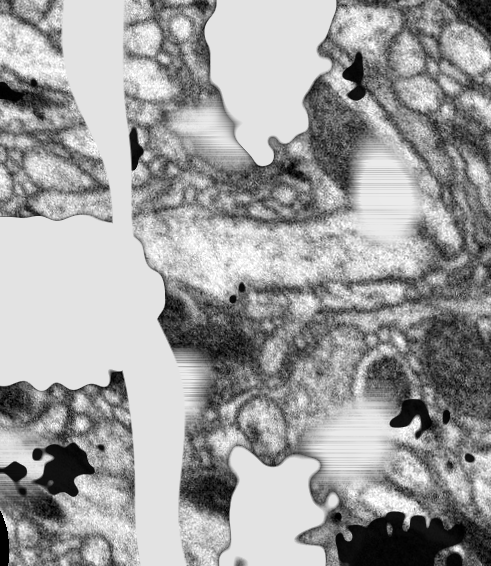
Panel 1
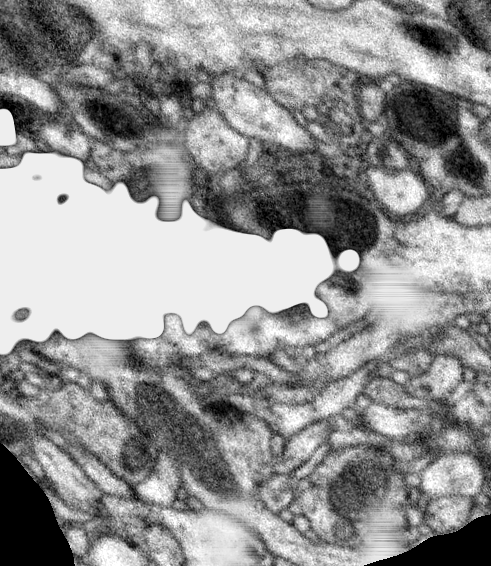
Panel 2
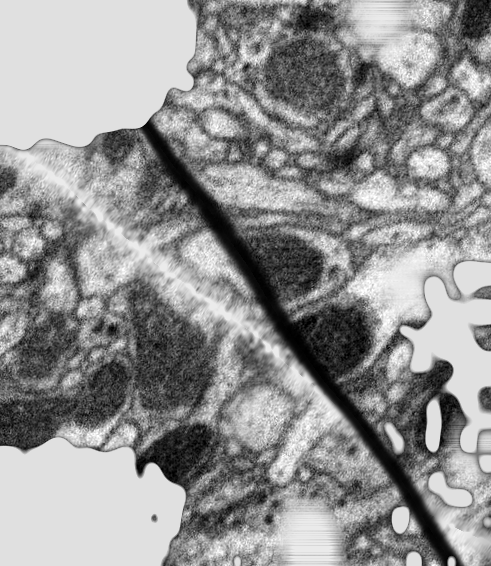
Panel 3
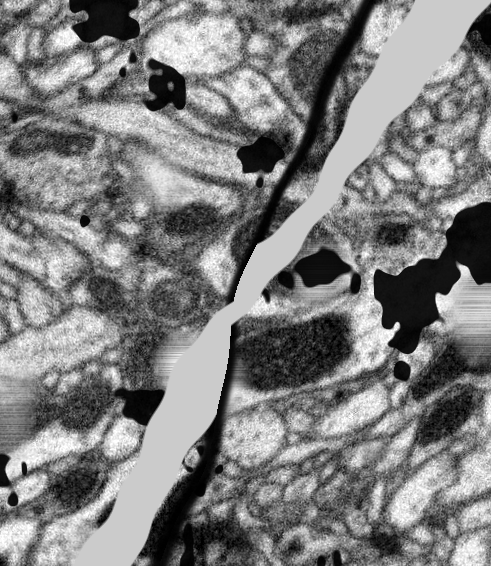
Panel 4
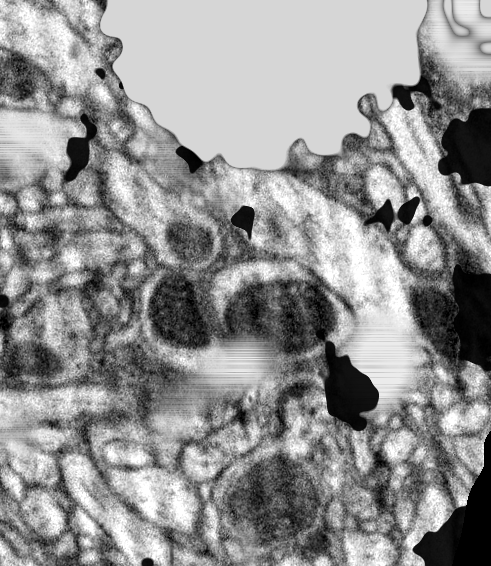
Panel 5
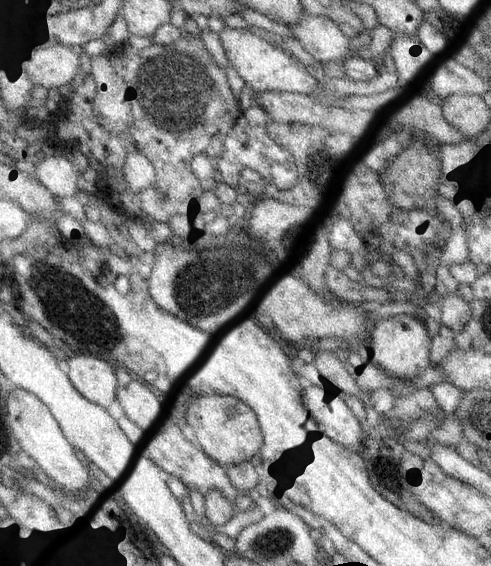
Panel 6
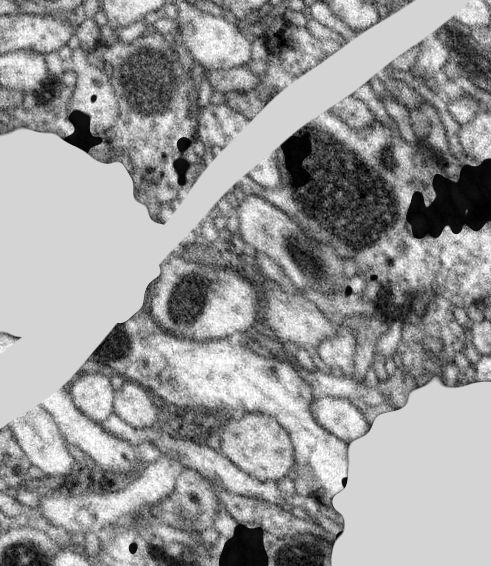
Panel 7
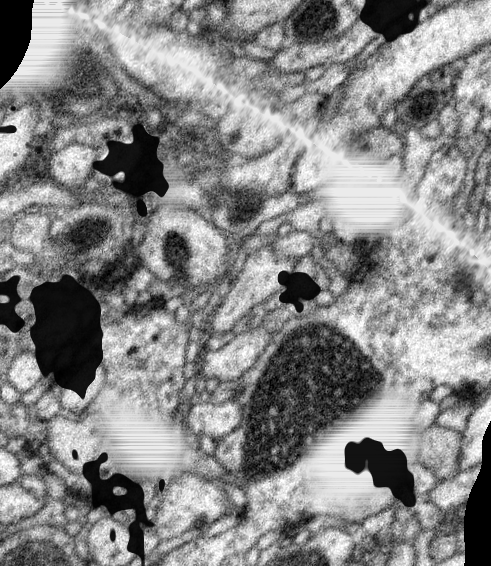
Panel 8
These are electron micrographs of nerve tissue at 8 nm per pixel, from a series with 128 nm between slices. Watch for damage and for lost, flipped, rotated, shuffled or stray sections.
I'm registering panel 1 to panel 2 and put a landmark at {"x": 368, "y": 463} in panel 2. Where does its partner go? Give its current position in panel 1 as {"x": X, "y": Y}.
{"x": 192, "y": 77}

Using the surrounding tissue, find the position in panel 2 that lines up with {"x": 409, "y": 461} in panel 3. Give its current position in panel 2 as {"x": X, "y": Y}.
{"x": 374, "y": 82}

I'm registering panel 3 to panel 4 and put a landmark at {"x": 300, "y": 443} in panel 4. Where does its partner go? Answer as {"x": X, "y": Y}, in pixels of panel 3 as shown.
{"x": 311, "y": 423}

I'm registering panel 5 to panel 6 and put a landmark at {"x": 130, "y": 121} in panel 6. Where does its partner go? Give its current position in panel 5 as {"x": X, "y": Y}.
{"x": 324, "y": 478}

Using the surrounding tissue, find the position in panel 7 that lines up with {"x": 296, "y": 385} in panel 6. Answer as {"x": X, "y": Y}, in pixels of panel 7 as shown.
{"x": 322, "y": 403}

